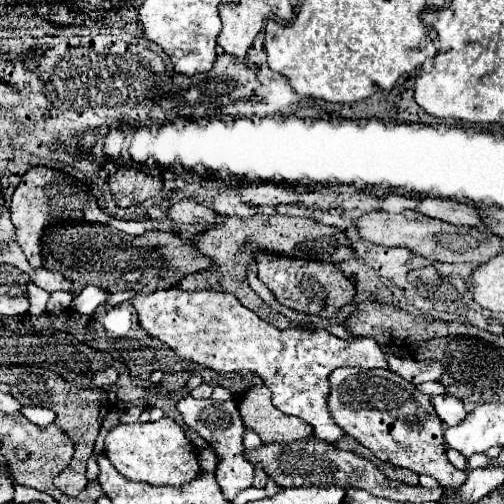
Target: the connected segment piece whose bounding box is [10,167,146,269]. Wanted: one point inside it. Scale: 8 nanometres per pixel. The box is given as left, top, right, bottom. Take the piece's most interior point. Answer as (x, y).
(44, 195)

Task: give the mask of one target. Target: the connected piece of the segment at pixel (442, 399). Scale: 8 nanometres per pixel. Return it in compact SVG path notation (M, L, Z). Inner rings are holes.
M438 395L432 399L434 409L438 413L438 417L444 421L444 425L458 425L464 421L466 417L466 409L462 405L462 401L456 401L456 397L448 397L446 395Z

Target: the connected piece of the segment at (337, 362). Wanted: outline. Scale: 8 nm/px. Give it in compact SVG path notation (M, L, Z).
M172 287L168 291L154 291L148 295L136 295L132 299L132 305L136 307L138 321L146 329L150 337L160 339L166 347L170 347L180 359L194 361L206 369L212 369L216 373L254 373L262 377L264 385L272 391L272 403L276 409L280 409L284 415L294 415L312 425L316 437L334 443L344 433L340 427L332 421L326 399L328 399L328 375L336 367L362 367L362 369L374 369L374 367L386 367L384 365L384 353L380 351L378 343L372 339L356 339L356 341L342 341L334 337L328 331L308 331L308 329L286 329L278 331L276 327L262 321L256 313L246 309L234 295L220 293L220 291L182 291L178 287Z

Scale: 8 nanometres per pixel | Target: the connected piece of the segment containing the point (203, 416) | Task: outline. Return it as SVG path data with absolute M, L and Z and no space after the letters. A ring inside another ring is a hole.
M190 395L182 397L178 401L178 411L182 413L184 423L194 429L196 433L200 433L200 437L204 437L208 441L208 445L218 453L218 469L216 469L216 481L224 493L224 497L230 501L234 499L242 489L248 489L252 485L252 477L254 477L254 467L244 461L242 451L242 433L244 433L244 425L240 419L240 411L238 411L238 401L212 401L212 399L194 399Z

